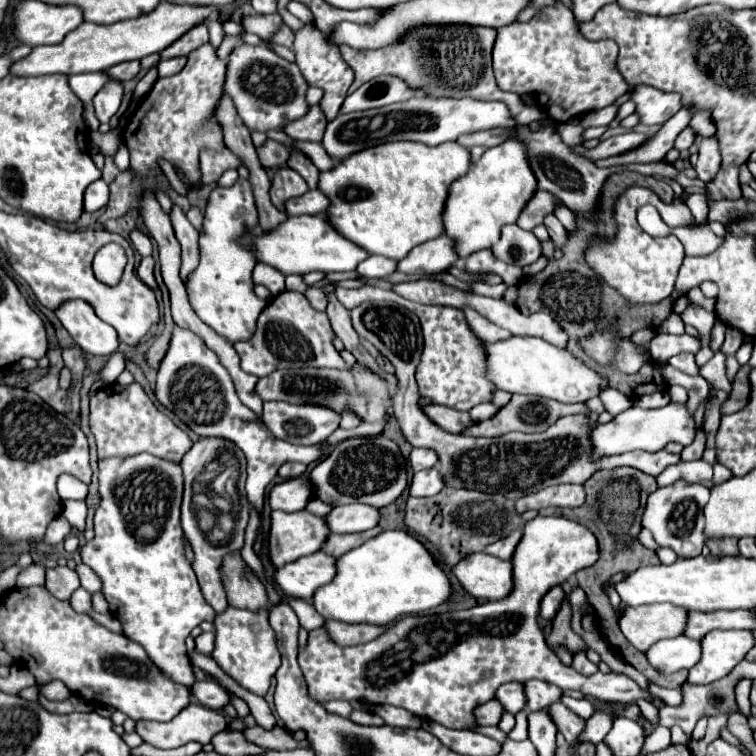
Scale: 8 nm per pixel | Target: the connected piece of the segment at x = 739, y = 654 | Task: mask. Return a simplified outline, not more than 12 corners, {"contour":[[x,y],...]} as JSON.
{"contour":[[716,630],[702,638],[702,658],[688,684],[728,676],[754,646],[748,630]]}

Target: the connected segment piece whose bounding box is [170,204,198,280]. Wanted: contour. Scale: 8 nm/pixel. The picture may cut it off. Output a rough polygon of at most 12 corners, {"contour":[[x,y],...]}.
{"contour":[[172,206],[170,220],[182,246],[186,280],[198,264],[198,230],[180,206]]}

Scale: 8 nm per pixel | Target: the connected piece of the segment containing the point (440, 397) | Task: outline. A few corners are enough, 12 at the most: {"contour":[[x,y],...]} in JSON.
{"contour":[[378,286],[336,288],[350,310],[388,300],[412,310],[424,349],[418,392],[468,412],[498,390],[464,312]]}

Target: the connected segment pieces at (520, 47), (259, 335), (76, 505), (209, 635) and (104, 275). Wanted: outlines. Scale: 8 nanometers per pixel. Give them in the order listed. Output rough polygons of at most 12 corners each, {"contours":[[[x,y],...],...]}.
{"contours":[[[560,2],[498,30],[494,75],[556,122],[628,92]],[[286,290],[236,342],[244,372],[348,368],[326,312]],[[64,502],[62,516],[78,532],[84,530],[86,504]],[[202,632],[196,638],[198,652],[212,654],[214,632]],[[106,244],[94,256],[96,278],[116,286],[126,266],[120,244]]]}

